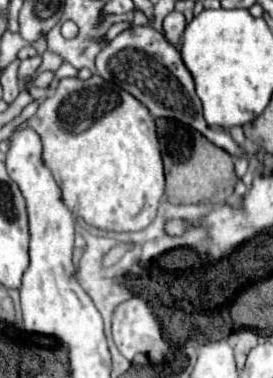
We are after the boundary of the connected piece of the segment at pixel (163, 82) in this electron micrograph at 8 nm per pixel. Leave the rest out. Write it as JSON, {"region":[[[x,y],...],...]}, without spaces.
{"region":[[[130,27],[122,31],[116,39],[112,39],[96,57],[96,71],[102,79],[122,87],[140,103],[144,103],[154,117],[166,117],[182,121],[204,137],[208,137],[214,145],[226,149],[230,155],[240,155],[244,149],[238,147],[230,133],[220,127],[210,127],[202,117],[202,103],[194,91],[194,79],[186,69],[178,49],[166,41],[162,33],[154,27]]]}

